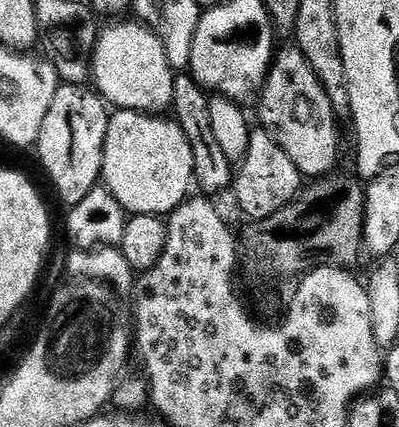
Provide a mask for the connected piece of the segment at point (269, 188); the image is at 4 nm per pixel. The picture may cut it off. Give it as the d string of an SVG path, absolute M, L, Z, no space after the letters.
M251 130L249 144L237 164L233 179L234 191L241 209L251 220L264 220L297 195L302 187L302 175L287 157L287 153L276 143L269 132Z

